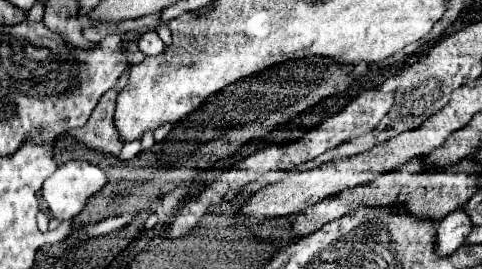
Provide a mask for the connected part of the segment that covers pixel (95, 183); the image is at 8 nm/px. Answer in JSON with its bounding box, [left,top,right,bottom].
[43,162,107,220]

